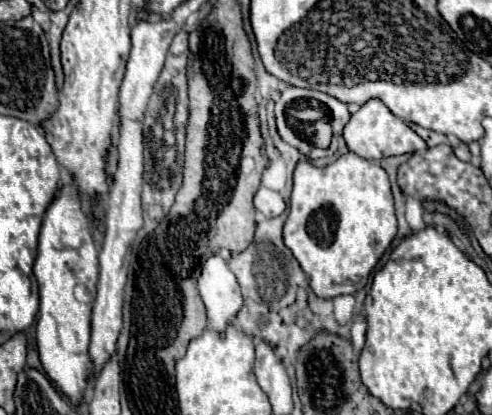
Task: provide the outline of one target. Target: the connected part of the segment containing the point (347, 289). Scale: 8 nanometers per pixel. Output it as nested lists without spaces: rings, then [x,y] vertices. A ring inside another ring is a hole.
[[[347,152],[333,164],[317,168],[307,160],[301,160],[295,168],[295,182],[289,202],[289,216],[283,228],[283,242],[293,252],[301,270],[309,276],[311,290],[323,298],[331,300],[341,294],[355,294],[365,288],[371,270],[385,254],[389,244],[397,234],[397,218],[393,210],[393,194],[389,186],[387,172],[371,160],[359,158]]]

